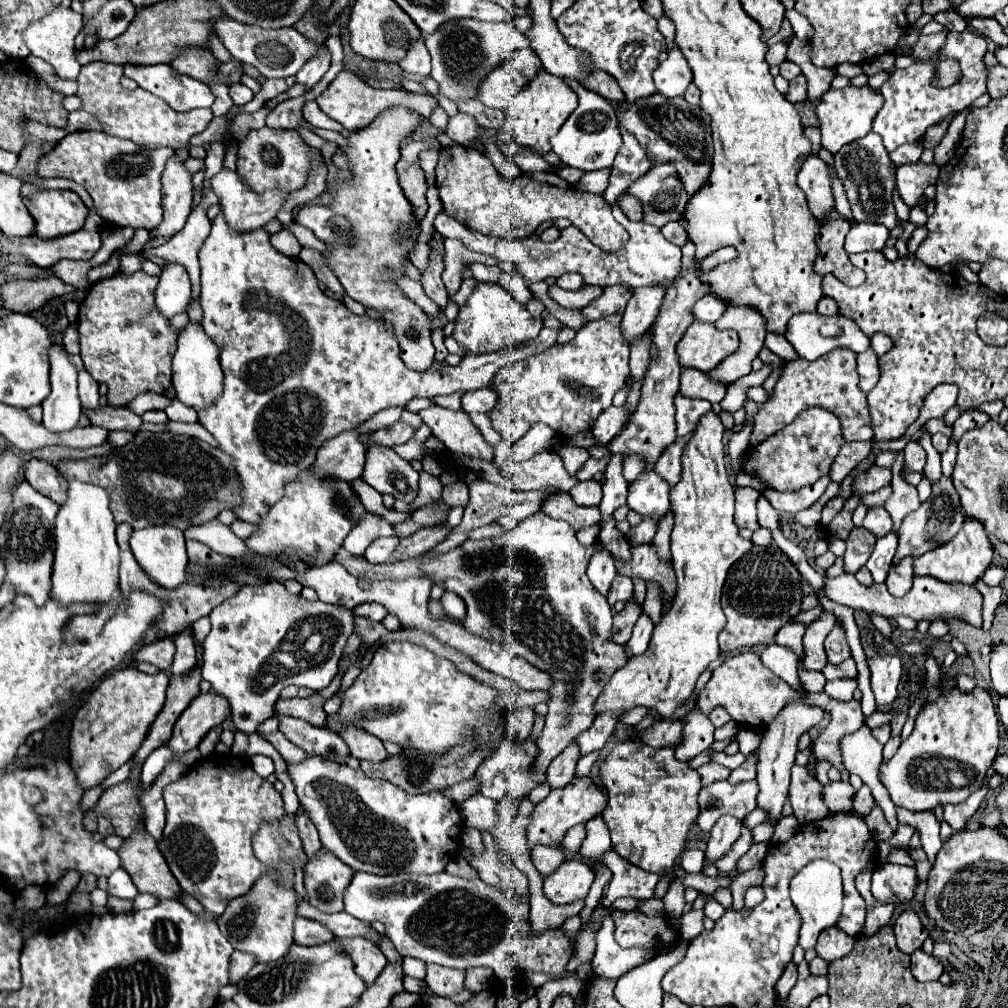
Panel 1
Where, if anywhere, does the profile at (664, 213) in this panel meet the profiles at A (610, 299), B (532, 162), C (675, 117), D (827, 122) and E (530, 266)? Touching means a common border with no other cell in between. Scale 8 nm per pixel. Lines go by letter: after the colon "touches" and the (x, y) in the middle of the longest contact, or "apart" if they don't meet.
A: apart
B: apart
C: touches (677, 174)
D: apart
E: touches (651, 224)

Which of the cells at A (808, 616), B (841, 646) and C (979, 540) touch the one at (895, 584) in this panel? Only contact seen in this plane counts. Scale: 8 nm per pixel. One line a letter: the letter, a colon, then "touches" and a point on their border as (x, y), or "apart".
A: apart
B: apart
C: touches (913, 567)

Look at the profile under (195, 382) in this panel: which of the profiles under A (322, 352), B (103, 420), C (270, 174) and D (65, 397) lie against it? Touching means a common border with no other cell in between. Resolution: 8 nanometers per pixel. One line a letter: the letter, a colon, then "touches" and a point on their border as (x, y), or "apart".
A: touches (219, 364)
B: apart
C: apart
D: apart

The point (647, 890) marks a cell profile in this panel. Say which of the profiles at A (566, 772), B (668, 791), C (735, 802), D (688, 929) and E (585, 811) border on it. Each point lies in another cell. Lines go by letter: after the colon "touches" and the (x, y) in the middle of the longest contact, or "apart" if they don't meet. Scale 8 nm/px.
A: apart
B: touches (634, 864)
C: apart
D: apart
E: apart

